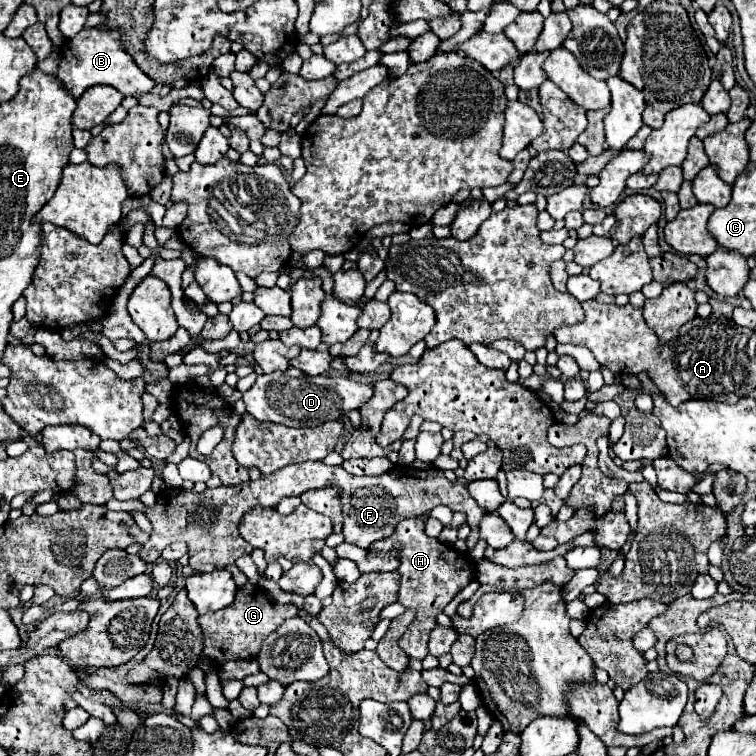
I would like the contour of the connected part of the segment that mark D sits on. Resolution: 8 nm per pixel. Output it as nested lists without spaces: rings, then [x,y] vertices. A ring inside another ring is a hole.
[[[290,366],[284,372],[278,370],[272,374],[258,376],[252,388],[240,392],[240,396],[246,404],[246,412],[252,414],[256,420],[302,428],[302,426],[318,426],[322,422],[336,420],[340,418],[340,410],[348,412],[352,408],[360,408],[368,398],[372,398],[372,386],[354,382],[346,376],[308,376],[298,368]]]

